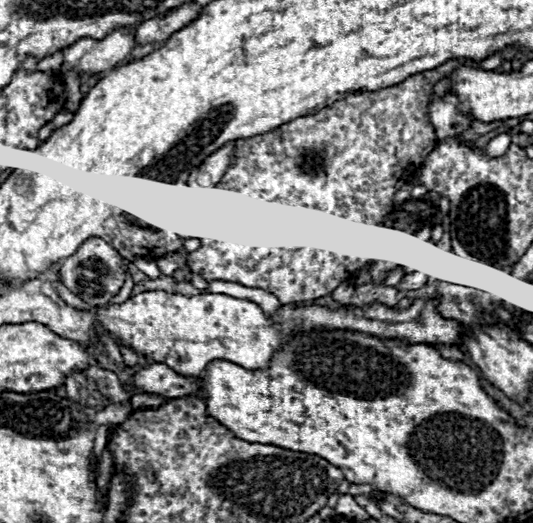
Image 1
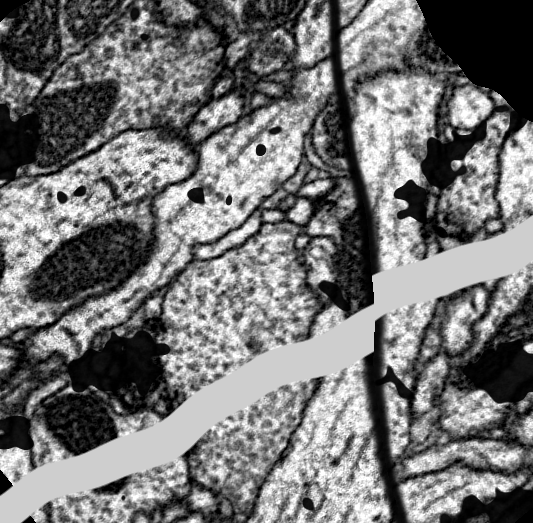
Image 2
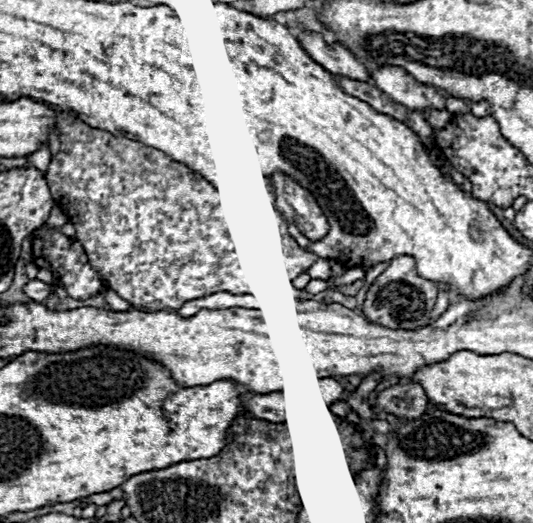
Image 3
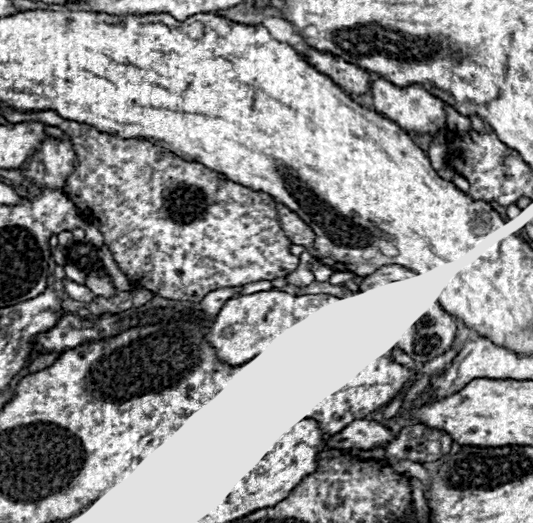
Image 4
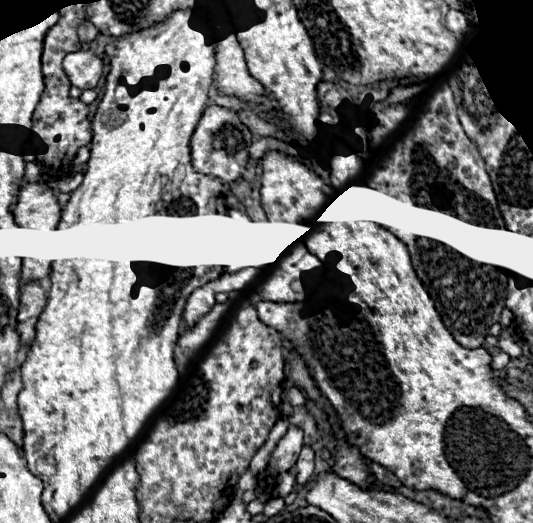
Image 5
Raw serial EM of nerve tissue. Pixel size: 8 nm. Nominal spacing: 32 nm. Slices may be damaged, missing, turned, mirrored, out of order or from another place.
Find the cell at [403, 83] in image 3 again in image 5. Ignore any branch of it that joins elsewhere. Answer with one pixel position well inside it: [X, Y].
[39, 214]

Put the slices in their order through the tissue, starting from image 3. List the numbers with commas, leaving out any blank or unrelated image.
3, 2, 1, 4, 5

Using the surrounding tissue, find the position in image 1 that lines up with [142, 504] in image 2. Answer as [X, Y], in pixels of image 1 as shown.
[484, 157]

